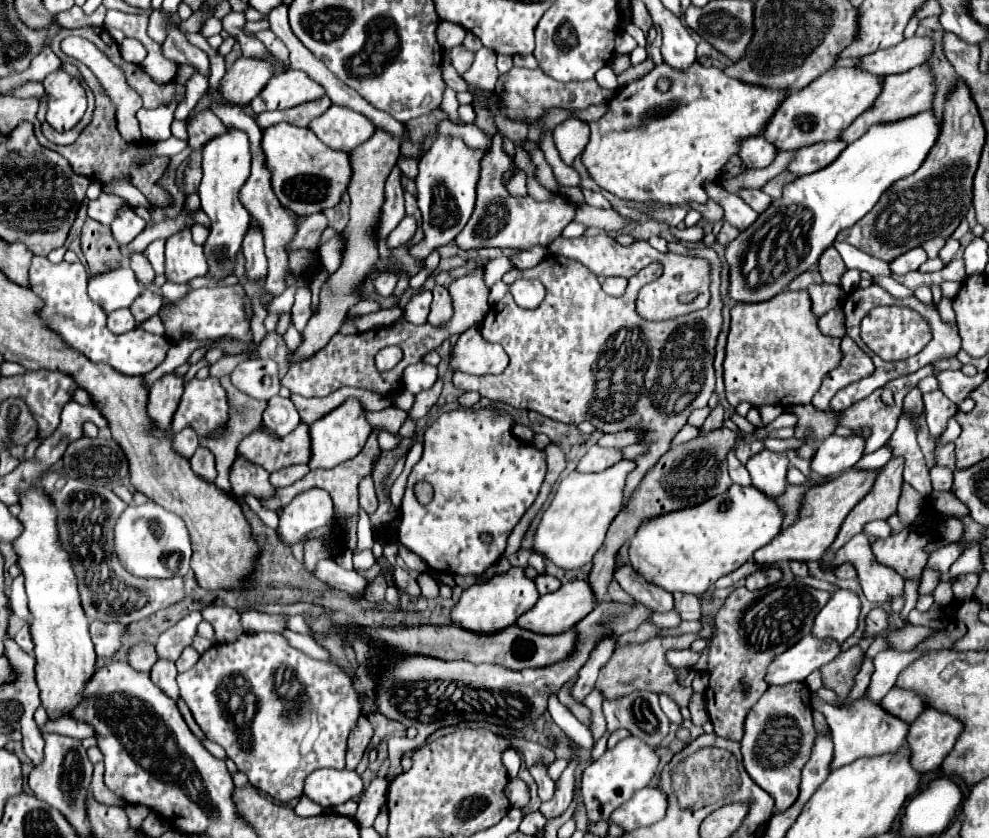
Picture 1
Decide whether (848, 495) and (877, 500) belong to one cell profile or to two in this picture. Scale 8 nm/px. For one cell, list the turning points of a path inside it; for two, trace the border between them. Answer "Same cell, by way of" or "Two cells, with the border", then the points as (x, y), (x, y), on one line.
Two cells, with the border (838, 534), (842, 523), (845, 523), (850, 511), (854, 510), (854, 507), (866, 495), (870, 494), (879, 475), (879, 470)

